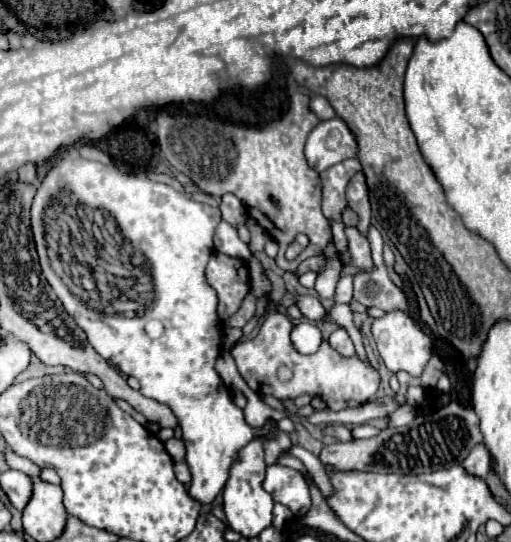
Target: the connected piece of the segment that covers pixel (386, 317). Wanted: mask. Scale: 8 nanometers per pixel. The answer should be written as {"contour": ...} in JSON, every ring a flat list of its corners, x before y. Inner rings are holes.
{"contour":[[388,311,382,317,372,321,372,337,376,341,378,353,384,361,384,365,396,373,396,371,406,371,414,377,420,377,430,355,432,355,432,341,422,329,404,313,404,311]]}

